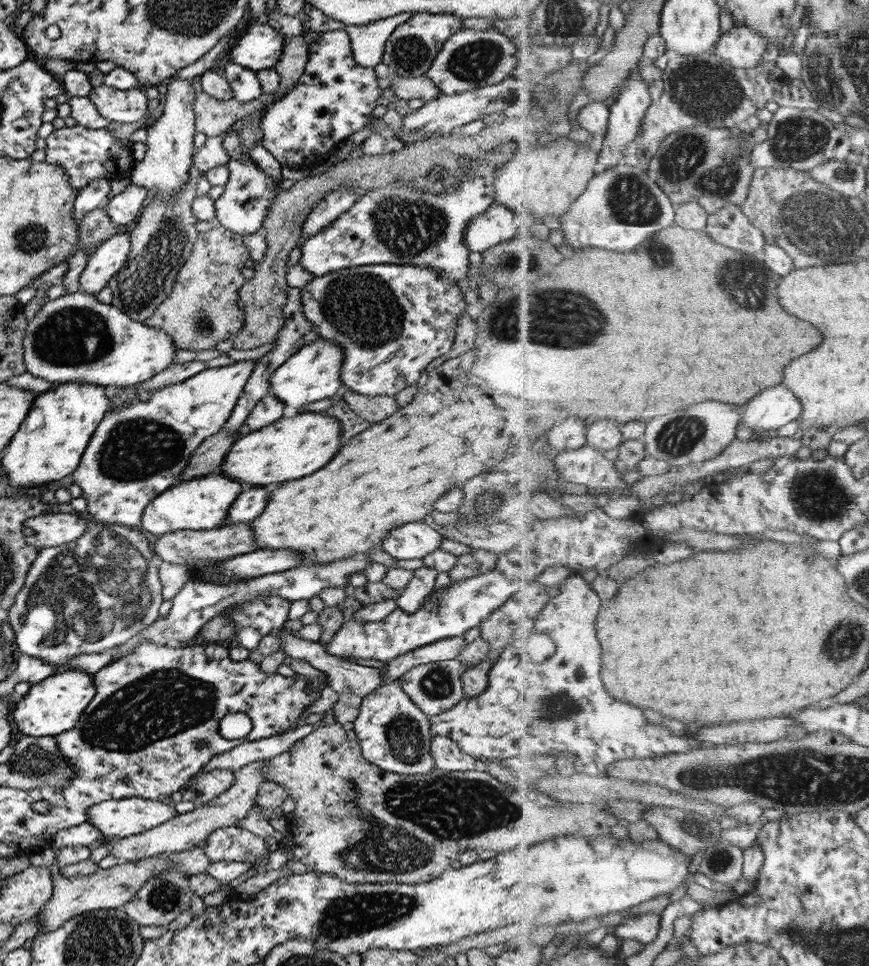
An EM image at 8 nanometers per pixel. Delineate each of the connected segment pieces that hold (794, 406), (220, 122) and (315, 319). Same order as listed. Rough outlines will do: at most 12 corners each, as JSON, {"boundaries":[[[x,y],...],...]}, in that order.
{"boundaries":[[[786,386],[767,388],[746,405],[740,424],[779,430],[798,421],[802,401]],[[277,88],[240,103],[197,91],[194,130],[206,137],[266,106]],[[350,267],[300,307],[365,396],[413,385],[465,304],[435,270]]]}

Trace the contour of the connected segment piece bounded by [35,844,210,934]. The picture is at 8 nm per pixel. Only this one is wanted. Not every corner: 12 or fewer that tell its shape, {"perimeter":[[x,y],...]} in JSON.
{"perimeter":[[203,847],[160,853],[65,878],[35,914],[42,933],[87,911],[121,908],[149,877],[205,873]]}

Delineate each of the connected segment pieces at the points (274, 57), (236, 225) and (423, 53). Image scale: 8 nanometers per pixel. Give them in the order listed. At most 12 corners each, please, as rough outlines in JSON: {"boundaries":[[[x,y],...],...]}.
{"boundaries":[[[250,25],[228,45],[227,58],[253,72],[279,60],[282,38]],[[229,161],[215,225],[260,228],[273,195],[251,161]],[[413,13],[393,29],[380,62],[397,76],[421,76],[448,36],[449,13]]]}

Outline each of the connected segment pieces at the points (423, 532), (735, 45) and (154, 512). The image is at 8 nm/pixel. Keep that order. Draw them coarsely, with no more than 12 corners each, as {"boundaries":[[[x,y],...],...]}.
{"boundaries":[[[421,520],[392,528],[381,548],[396,560],[422,558],[443,536]],[[733,22],[713,52],[737,68],[763,62],[761,31]],[[223,474],[167,487],[143,509],[153,535],[224,524],[241,492]]]}

